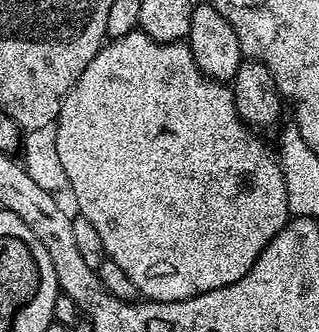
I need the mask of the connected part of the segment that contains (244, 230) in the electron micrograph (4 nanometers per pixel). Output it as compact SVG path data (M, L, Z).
M135 30L118 39L109 39L95 53L91 65L83 69L79 81L67 93L63 105L57 114L55 124L57 136L55 145L59 149L59 161L63 164L63 173L67 173L67 187L74 191L79 201L80 215L87 217L91 225L99 232L103 240L106 256L115 261L115 265L123 268L123 273L135 281L138 296L154 303L170 303L183 301L203 293L211 293L215 289L223 289L223 285L231 285L239 281L255 265L259 253L267 249L273 238L285 228L291 218L287 203L287 185L281 166L275 158L274 148L268 147L260 139L258 132L237 116L235 97L232 86L224 82L208 79L195 65L195 57L184 42L157 43L142 31Z

